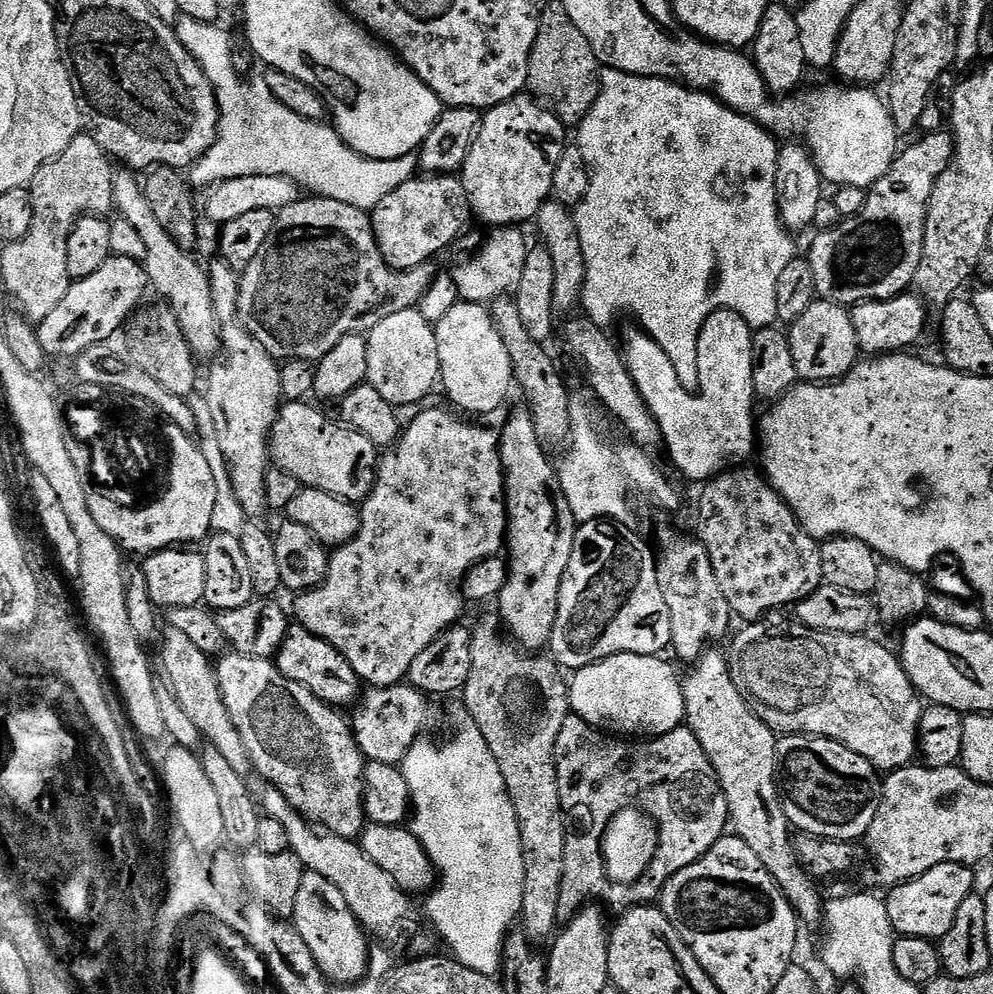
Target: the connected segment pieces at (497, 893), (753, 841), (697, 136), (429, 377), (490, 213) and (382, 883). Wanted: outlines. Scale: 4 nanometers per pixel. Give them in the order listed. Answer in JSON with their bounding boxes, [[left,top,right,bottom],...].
[[402,710,524,977],[682,650,826,924],[574,67,794,386],[366,308,440,406],[462,94,566,230],[260,785,411,940]]

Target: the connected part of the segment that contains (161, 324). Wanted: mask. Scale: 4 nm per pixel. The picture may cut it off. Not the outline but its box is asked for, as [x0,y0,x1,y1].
[126,302,198,398]

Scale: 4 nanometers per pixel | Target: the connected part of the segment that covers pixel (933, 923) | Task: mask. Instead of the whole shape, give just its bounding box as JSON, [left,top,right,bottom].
[886,864,976,942]

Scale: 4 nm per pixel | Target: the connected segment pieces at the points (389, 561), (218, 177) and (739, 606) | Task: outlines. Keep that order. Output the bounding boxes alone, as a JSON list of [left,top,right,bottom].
[[290,408,508,688],[174,15,418,210],[698,468,824,622]]

